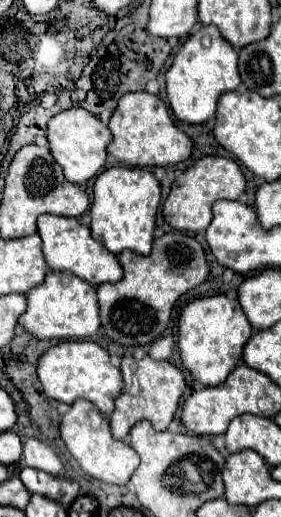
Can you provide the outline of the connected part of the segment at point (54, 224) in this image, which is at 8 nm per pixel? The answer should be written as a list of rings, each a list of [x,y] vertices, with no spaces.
[[[41,215],[37,221],[39,235],[43,239],[43,255],[51,269],[69,271],[91,285],[115,283],[123,277],[123,267],[119,265],[117,255],[107,251],[99,241],[91,237],[91,229],[79,223],[75,217],[59,217],[59,215]]]

